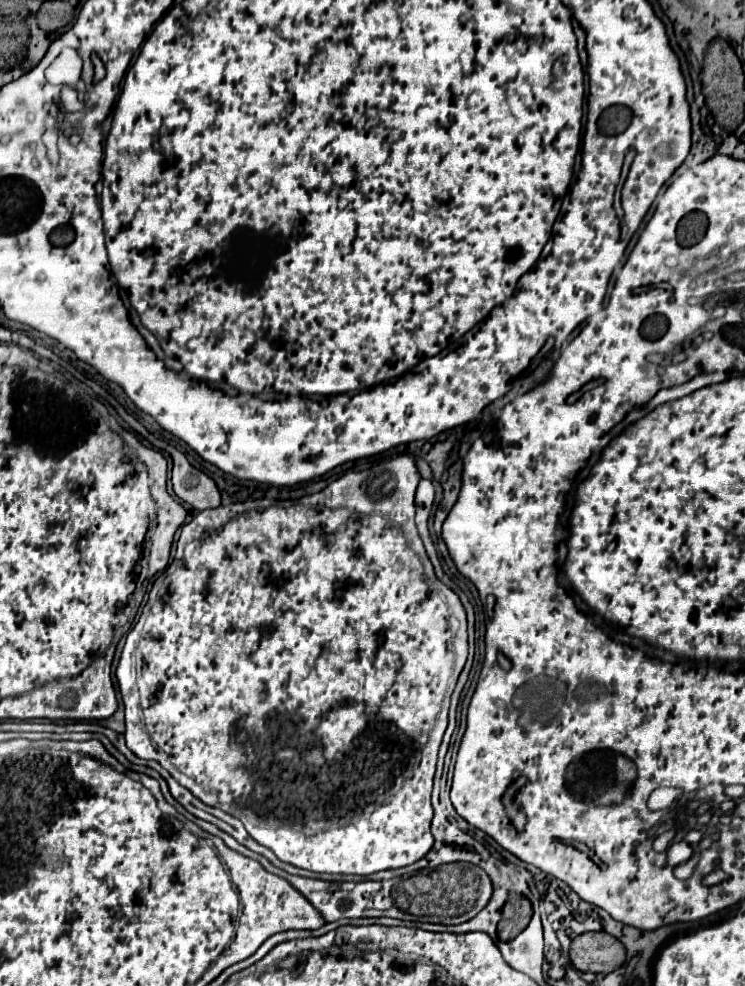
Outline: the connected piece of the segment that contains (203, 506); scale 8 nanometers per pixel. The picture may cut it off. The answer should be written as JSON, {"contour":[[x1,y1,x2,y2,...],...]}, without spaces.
{"contour":[[174,446,164,448,174,462,172,468,172,484,178,498,192,504,196,510,208,510,220,506,220,492,212,478,208,478,204,472,196,470,182,452,178,452]]}

